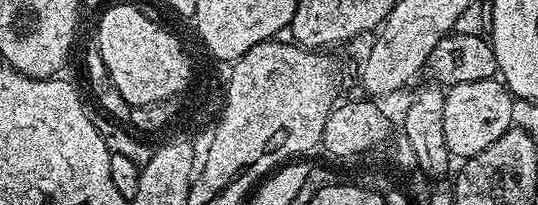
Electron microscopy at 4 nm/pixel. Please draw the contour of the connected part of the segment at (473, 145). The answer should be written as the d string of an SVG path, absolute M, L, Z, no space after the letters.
M497 77L469 81L449 87L444 100L444 140L448 140L451 155L455 159L465 160L484 152L484 148L488 148L488 144L496 144L496 140L500 140L500 136L504 136L504 132L508 132L512 128L514 103L515 99L510 91Z

